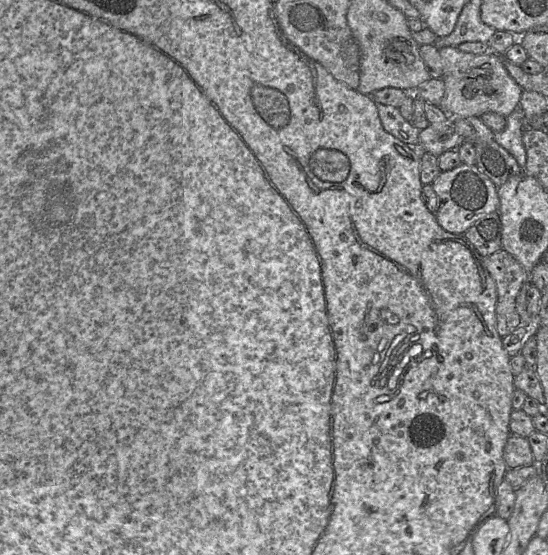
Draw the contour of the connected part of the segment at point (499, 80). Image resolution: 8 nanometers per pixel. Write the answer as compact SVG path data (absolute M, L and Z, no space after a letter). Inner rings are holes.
M444 46L439 51L444 62L445 83L440 107L450 117L480 117L486 112L507 117L518 109L523 89L509 75L497 54L475 55L453 46Z

